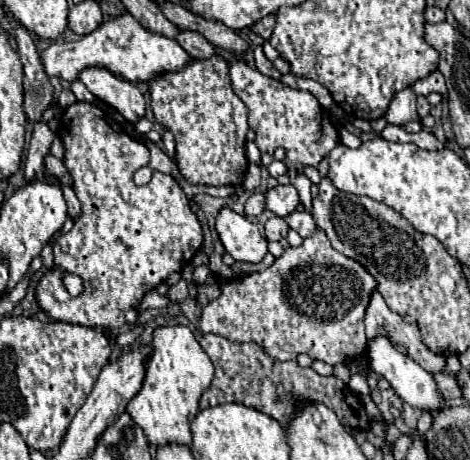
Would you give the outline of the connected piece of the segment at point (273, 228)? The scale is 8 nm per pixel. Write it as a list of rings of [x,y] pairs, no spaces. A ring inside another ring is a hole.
[[[271,217],[265,223],[265,237],[267,237],[267,241],[281,241],[281,239],[285,239],[287,231],[289,231],[289,227],[287,227],[285,219],[281,219],[281,217]]]

